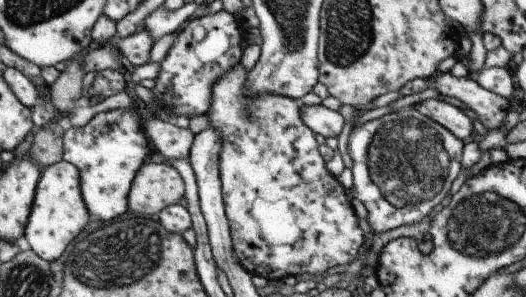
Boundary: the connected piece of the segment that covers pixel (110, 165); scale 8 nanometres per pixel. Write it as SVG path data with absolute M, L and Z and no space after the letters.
M113 109L106 112L96 113L80 127L65 127L62 134L62 160L71 163L79 171L79 184L81 198L91 220L113 220L121 216L127 206L127 195L137 172L143 164L145 156L152 152L149 138L143 134L142 120L132 110Z

